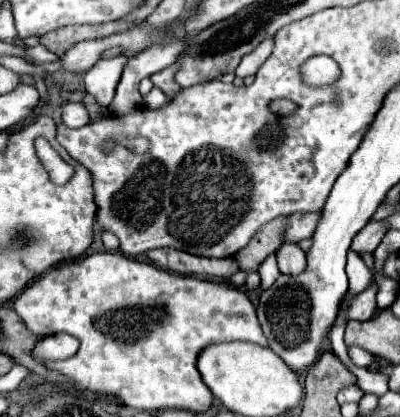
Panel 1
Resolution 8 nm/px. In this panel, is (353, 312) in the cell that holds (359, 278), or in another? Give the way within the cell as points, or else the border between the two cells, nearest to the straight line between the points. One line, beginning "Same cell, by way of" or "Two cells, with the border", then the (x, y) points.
Two cells, with the border (348, 291), (353, 295), (359, 294), (374, 281)

